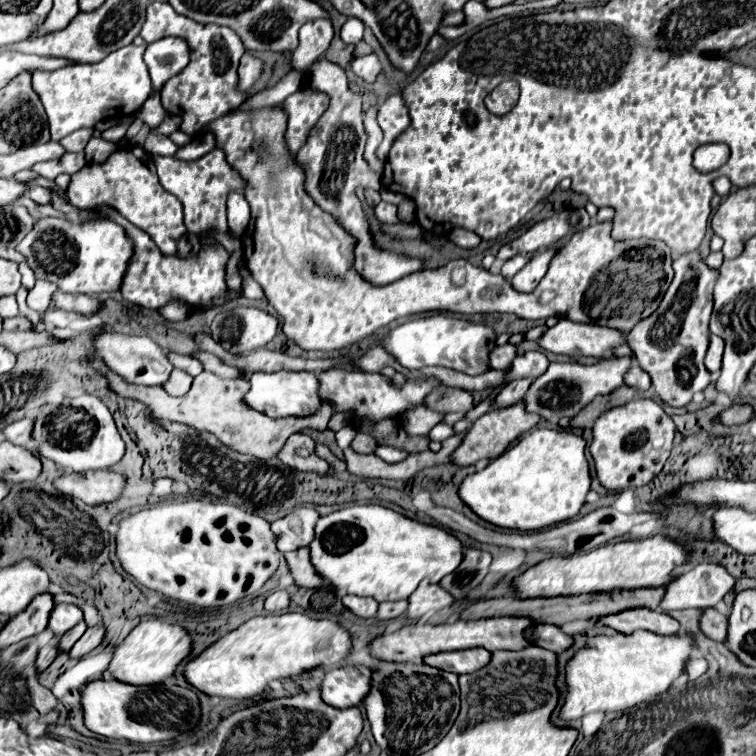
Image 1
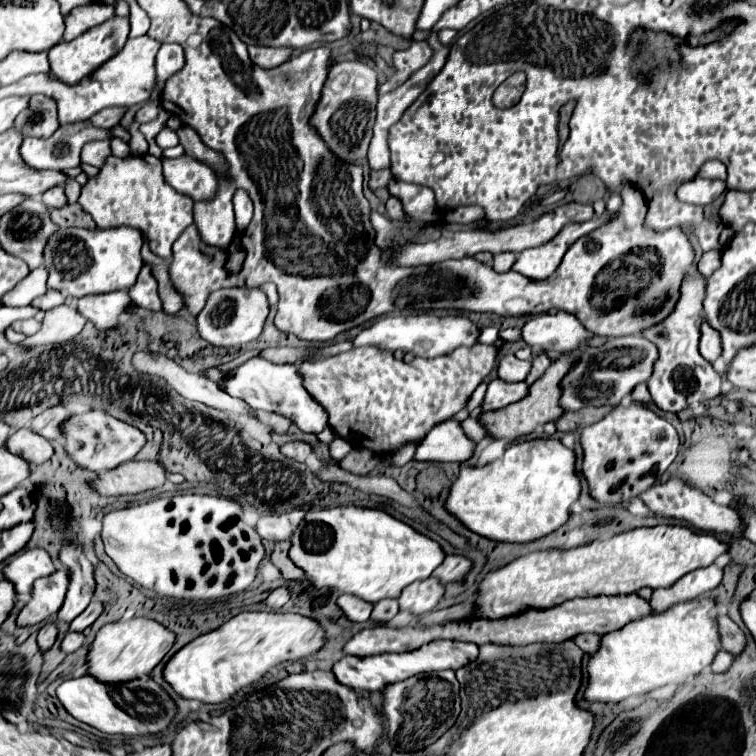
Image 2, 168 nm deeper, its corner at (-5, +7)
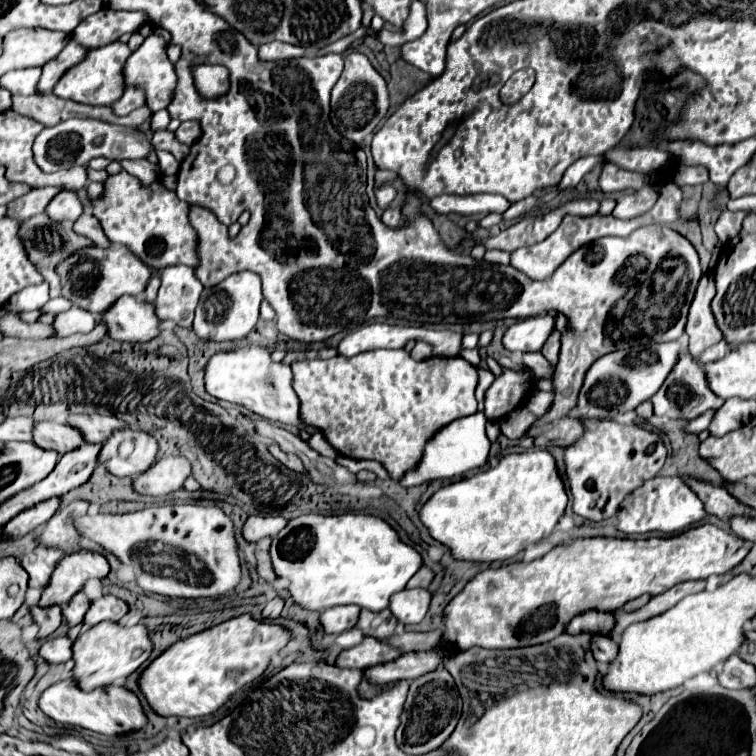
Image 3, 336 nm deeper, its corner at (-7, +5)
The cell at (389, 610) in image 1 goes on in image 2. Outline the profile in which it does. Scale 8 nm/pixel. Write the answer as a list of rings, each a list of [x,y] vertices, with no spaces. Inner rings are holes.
[[[381,600],[373,606],[373,620],[377,622],[389,622],[395,614],[399,612],[399,604],[397,600]]]

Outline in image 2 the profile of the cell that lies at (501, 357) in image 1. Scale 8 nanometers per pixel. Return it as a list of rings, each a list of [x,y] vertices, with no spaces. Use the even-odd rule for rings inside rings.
[[[475,344],[473,348],[457,348],[453,354],[431,360],[413,358],[413,362],[407,364],[403,360],[395,360],[393,354],[381,352],[379,348],[361,346],[325,360],[301,362],[299,372],[303,372],[305,376],[307,392],[329,412],[329,426],[335,430],[337,436],[345,438],[351,444],[359,442],[359,446],[369,448],[375,454],[387,454],[411,440],[421,440],[435,424],[457,414],[465,406],[473,390],[495,368],[497,354],[497,346]]]

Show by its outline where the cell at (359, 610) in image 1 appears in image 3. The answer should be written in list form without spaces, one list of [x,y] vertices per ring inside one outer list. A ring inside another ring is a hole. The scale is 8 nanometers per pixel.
[[[337,606],[331,610],[323,610],[319,620],[325,634],[341,634],[357,624],[357,616],[359,616],[357,606]]]

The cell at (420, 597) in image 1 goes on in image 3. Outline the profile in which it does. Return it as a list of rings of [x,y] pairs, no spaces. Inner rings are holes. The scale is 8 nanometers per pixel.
[[[415,588],[415,590],[401,590],[395,594],[389,602],[389,610],[401,624],[419,624],[427,610],[429,610],[429,600],[431,594],[425,588]]]

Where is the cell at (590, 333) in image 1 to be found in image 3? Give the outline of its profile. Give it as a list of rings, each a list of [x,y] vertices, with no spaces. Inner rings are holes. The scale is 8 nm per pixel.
[[[549,314],[519,320],[503,334],[503,346],[509,352],[539,352],[553,326],[555,318]]]

